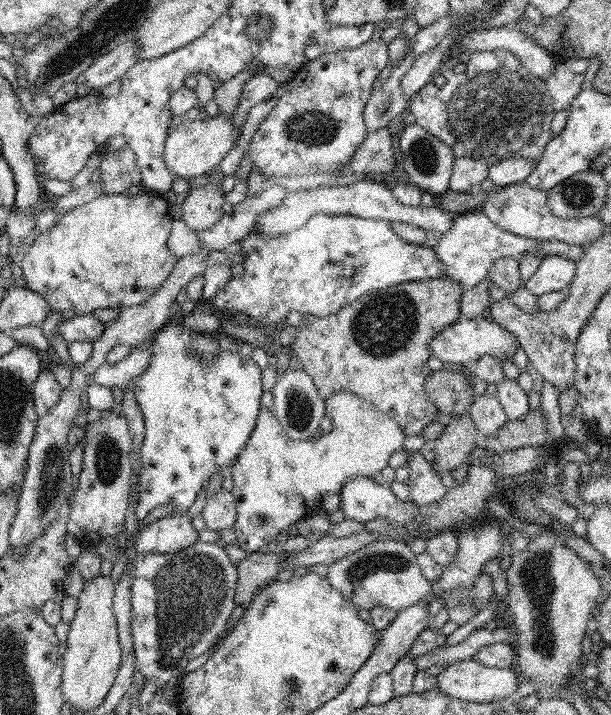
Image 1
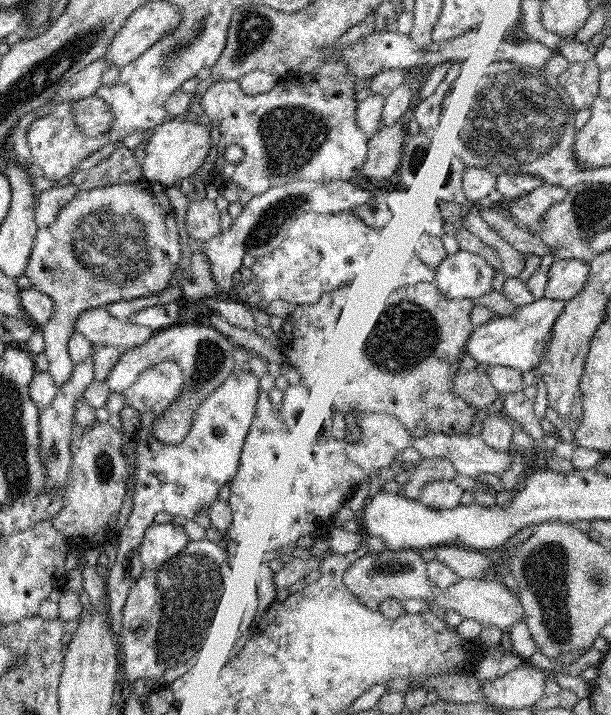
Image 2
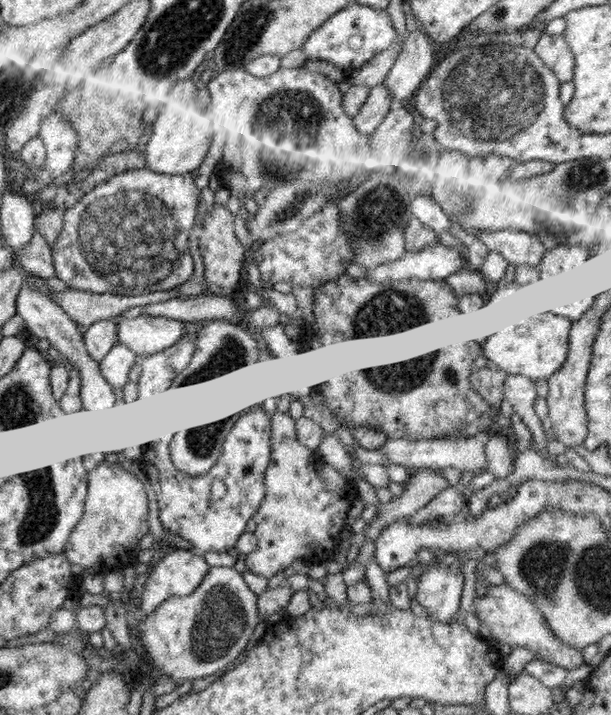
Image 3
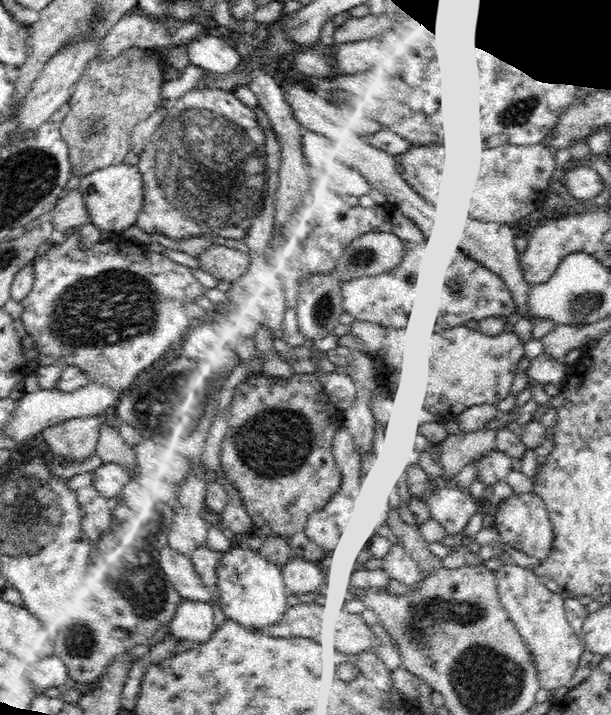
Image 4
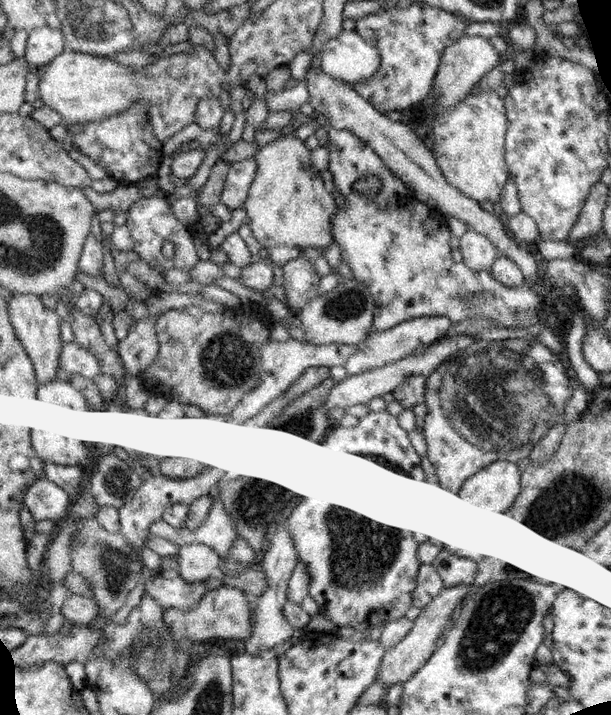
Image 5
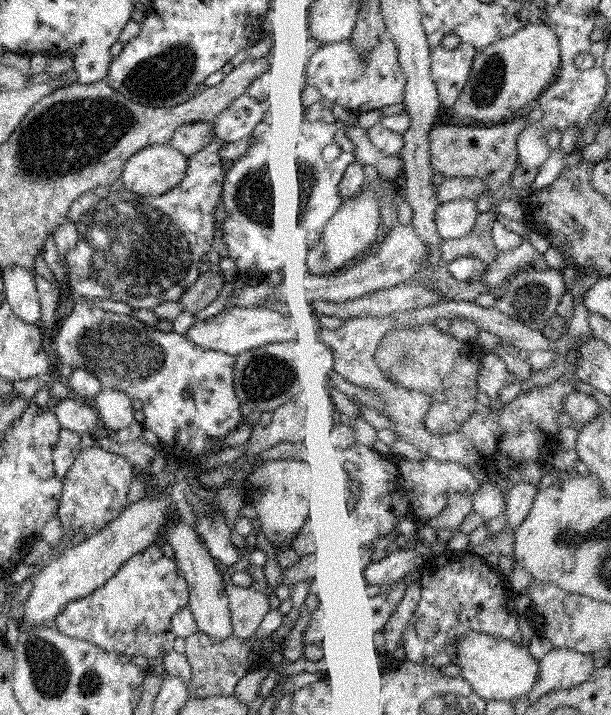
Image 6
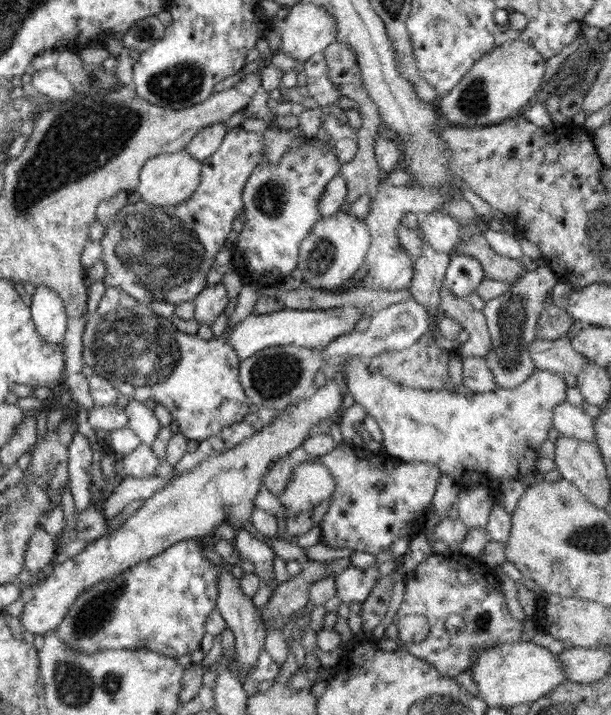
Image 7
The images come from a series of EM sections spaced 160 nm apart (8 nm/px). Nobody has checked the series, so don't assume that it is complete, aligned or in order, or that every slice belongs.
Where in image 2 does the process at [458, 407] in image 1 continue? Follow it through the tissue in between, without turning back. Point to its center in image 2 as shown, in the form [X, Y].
[475, 387]

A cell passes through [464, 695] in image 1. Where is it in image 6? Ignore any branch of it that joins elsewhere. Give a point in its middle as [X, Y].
[558, 669]

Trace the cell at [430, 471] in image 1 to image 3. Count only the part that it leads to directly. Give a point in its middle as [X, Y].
[449, 503]

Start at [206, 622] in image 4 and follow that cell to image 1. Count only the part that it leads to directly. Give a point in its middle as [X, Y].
[555, 274]

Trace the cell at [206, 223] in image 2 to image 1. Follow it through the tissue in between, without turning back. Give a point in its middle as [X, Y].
[202, 209]

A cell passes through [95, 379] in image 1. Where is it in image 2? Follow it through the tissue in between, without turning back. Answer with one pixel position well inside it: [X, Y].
[206, 358]

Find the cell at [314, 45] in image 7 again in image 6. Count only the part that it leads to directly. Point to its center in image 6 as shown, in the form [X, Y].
[333, 15]

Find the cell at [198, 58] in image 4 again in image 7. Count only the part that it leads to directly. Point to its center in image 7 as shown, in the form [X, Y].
[49, 315]

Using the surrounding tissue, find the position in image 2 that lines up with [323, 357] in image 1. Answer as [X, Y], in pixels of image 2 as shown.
[313, 353]

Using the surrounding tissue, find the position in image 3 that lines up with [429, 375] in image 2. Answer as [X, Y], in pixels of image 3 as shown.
[427, 382]

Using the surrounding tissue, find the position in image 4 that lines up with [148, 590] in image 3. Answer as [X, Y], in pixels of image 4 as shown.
[557, 229]

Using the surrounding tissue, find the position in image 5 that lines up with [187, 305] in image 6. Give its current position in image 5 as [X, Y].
[426, 360]

